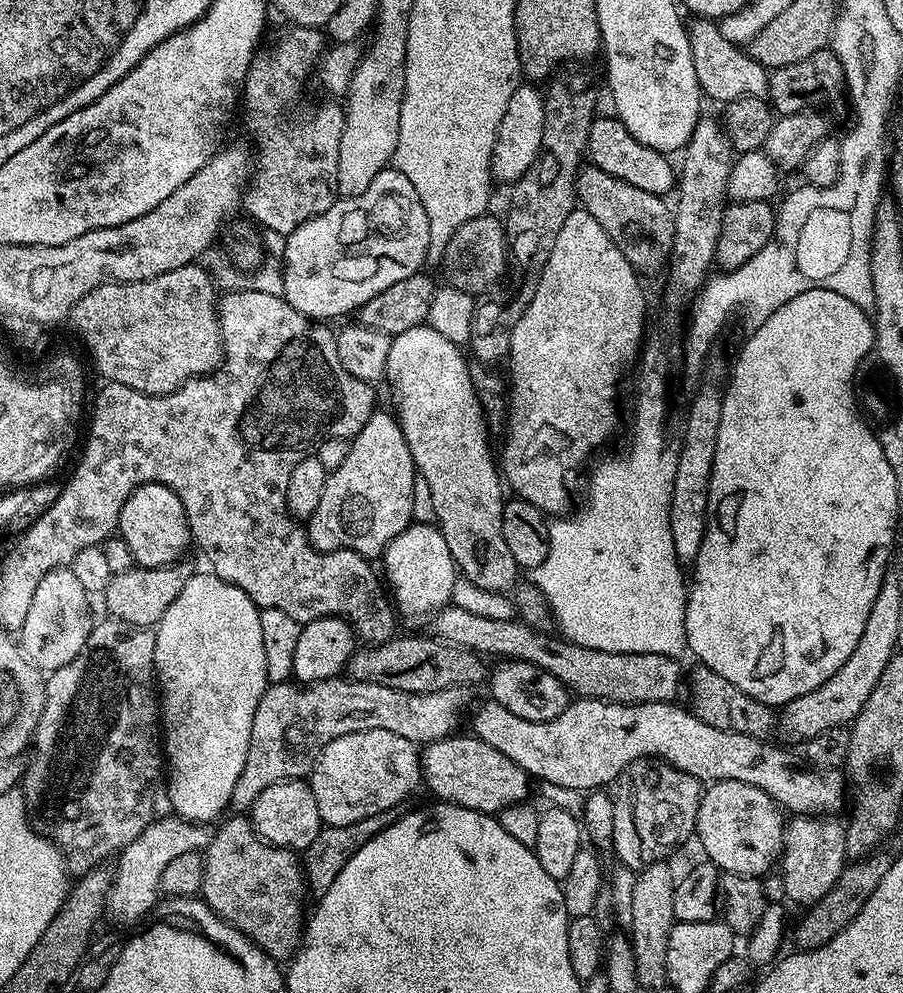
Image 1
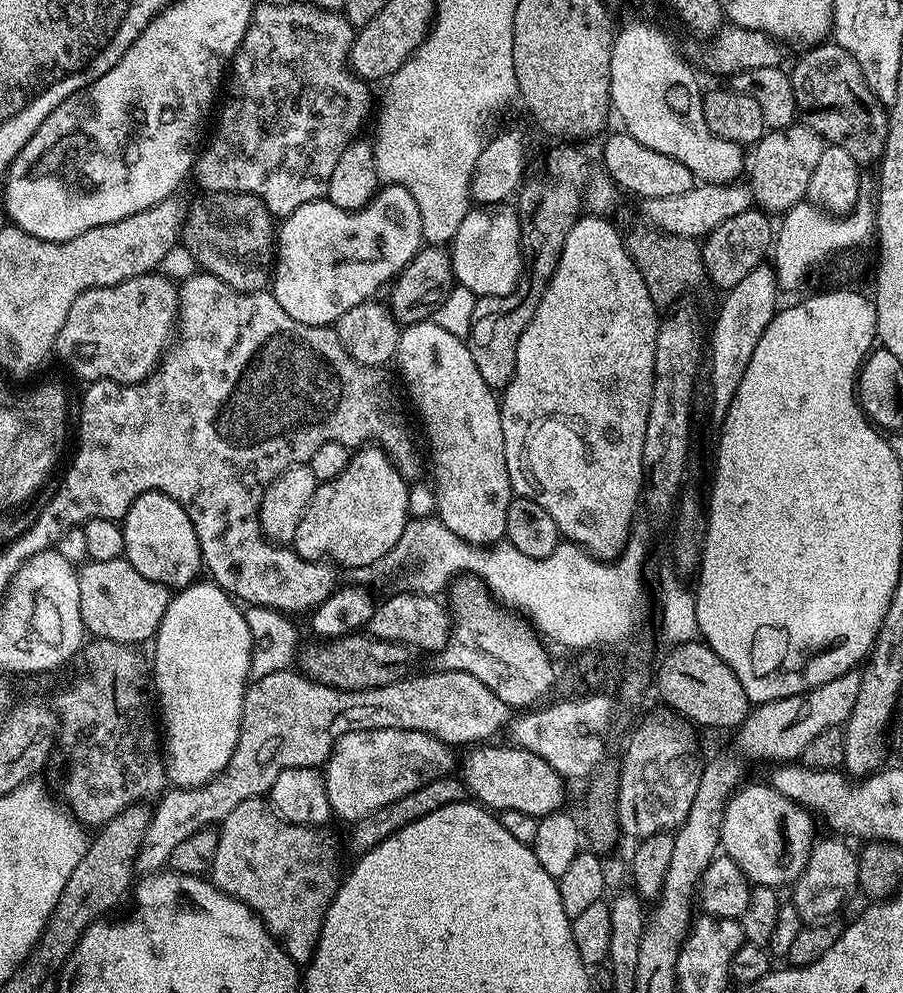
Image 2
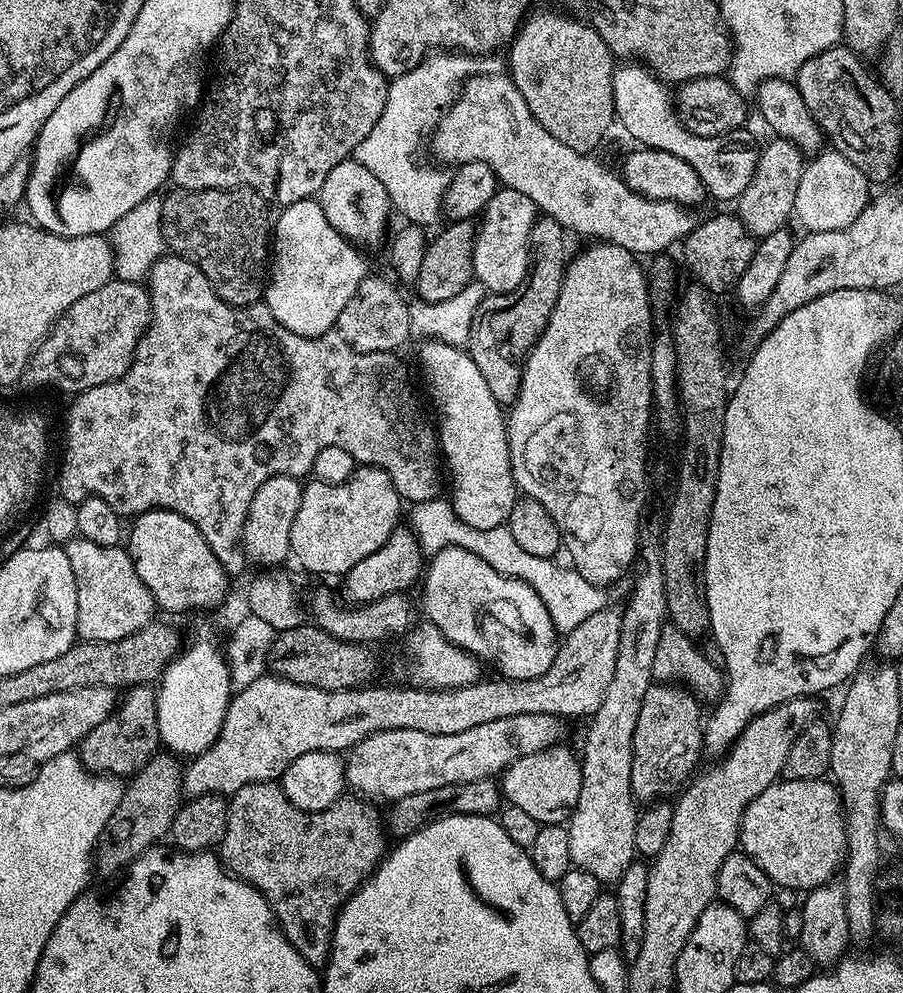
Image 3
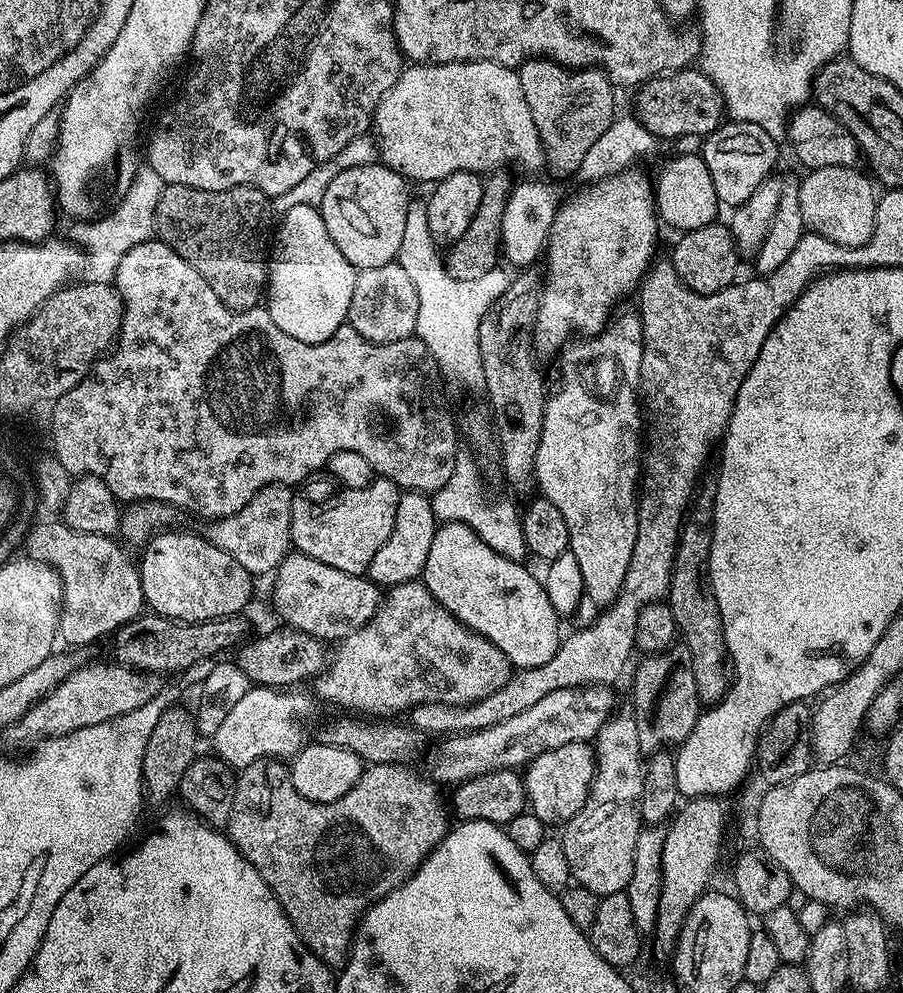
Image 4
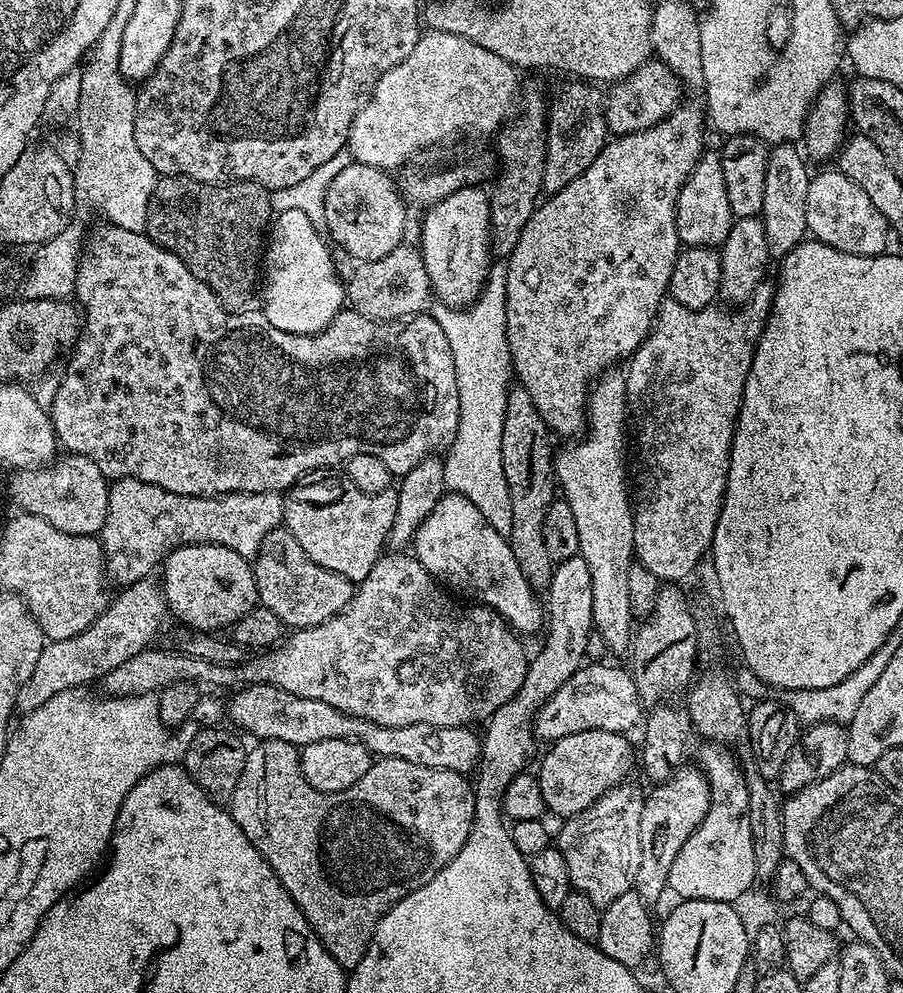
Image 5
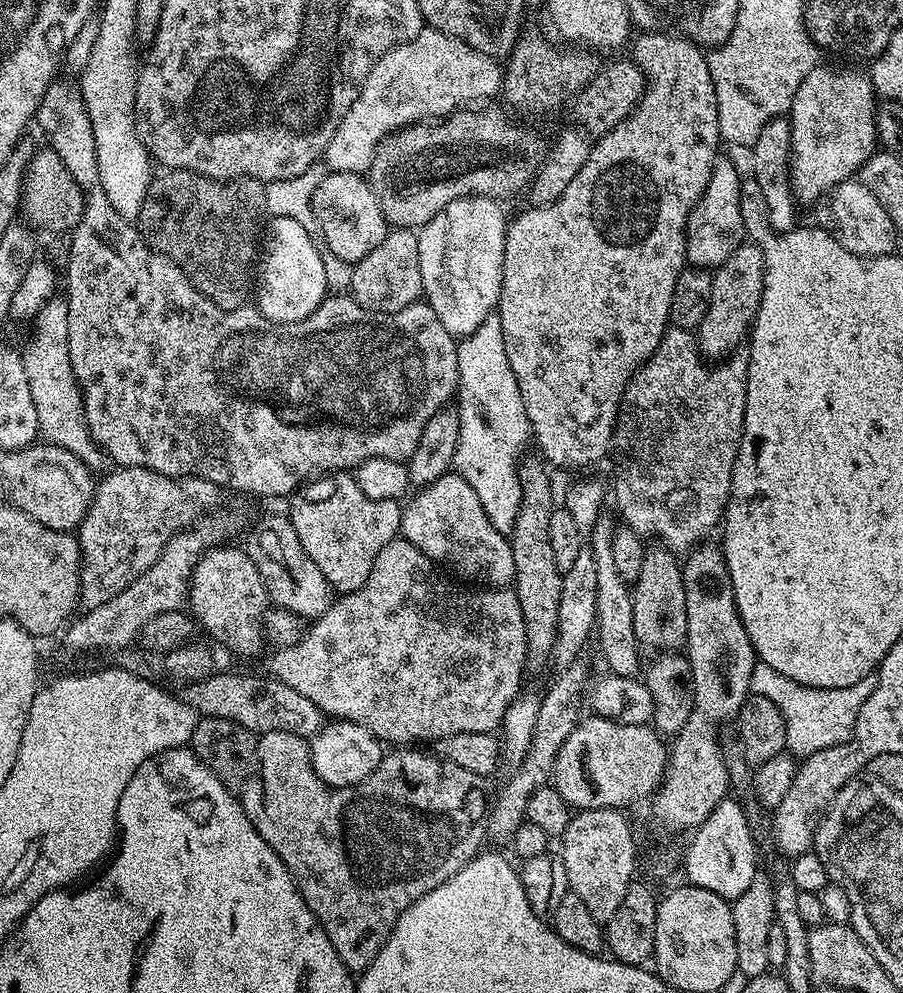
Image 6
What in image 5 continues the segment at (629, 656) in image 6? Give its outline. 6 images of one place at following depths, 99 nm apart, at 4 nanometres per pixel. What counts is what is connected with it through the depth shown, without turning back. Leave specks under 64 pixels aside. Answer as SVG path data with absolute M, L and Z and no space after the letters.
M609 370L599 377L593 383L588 394L588 423L586 431L572 444L569 448L564 448L555 453L554 463L556 466L556 483L562 498L570 506L570 514L574 514L574 526L578 526L578 546L580 547L580 556L586 562L587 569L590 570L590 587L594 593L594 606L592 607L592 626L595 635L600 635L600 640L612 652L621 652L621 654L629 651L632 642L632 633L634 631L634 617L630 610L630 566L634 563L634 518L632 517L632 501L630 499L630 476L626 471L624 473L624 428L626 432L626 421L628 415L628 399L626 398L626 382L624 381L625 373L620 370Z

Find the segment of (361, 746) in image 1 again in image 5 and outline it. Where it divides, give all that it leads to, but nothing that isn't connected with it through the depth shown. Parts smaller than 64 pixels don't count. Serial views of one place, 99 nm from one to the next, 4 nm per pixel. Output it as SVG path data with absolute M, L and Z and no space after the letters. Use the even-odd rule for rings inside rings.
M585 663L557 692L545 700L536 713L534 732L541 741L555 742L582 730L606 730L621 734L641 723L642 705L634 678L627 667L615 668L612 664ZM641 711L641 712L640 712ZM544 739L544 740L543 740Z

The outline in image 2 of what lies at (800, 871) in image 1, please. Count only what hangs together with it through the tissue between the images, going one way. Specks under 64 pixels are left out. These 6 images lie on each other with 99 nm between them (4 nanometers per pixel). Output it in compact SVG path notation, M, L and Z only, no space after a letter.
M817 839L815 843L813 843L806 866L802 870L802 874L797 878L796 883L791 885L790 888L790 892L792 892L790 903L792 903L792 905L798 910L801 921L803 921L805 925L824 922L829 918L835 917L832 915L834 915L835 912L847 902L848 895L850 895L852 891L855 893L858 888L856 883L856 879L858 878L858 866L856 865L857 853L854 851L854 848L852 852L850 845L843 844L843 842L848 843L843 839L832 839L836 840Z

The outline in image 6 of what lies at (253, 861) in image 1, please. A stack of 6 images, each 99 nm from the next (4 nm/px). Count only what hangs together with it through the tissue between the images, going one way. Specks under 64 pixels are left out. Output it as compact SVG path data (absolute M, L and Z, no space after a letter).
M266 732L256 741L256 767L253 768L252 776L245 782L238 796L246 818L250 818L254 830L258 830L258 834L262 834L262 838L268 843L270 850L274 850L274 854L278 854L278 858L282 858L282 862L288 873L294 878L306 906L320 919L320 925L326 930L338 958L342 958L344 965L353 974L363 972L370 966L370 962L374 962L374 958L378 958L378 950L382 950L382 946L390 938L401 914L411 904L418 902L418 898L430 894L430 890L434 890L438 886L442 886L442 882L454 878L454 874L458 874L458 870L462 870L462 866L466 866L478 855L482 848L480 843L485 843L486 840L490 796L489 793L484 793L485 777L470 774L470 770L462 770L462 766L454 766L454 762L441 760L431 751L428 751L429 753L415 752L414 749L415 747L412 746L397 747L392 752L389 751L378 762L376 769L362 782L358 782L354 786L335 788L322 782L322 778L318 778L312 765L312 749L305 737L289 732Z

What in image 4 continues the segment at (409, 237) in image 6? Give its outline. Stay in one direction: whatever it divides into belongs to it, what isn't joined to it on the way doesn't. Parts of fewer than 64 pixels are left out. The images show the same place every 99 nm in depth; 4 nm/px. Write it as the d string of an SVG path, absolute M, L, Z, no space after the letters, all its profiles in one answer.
M393 262L386 266L370 266L357 271L347 323L358 330L362 338L375 344L398 342L415 333L417 322L418 293L402 266Z

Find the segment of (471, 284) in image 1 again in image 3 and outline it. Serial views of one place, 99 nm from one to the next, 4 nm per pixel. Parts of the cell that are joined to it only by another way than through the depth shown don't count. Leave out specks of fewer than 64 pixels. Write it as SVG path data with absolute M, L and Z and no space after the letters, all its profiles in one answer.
M501 187L480 216L474 244L473 277L491 295L509 293L525 280L528 272L529 236L538 218L536 203L518 190Z

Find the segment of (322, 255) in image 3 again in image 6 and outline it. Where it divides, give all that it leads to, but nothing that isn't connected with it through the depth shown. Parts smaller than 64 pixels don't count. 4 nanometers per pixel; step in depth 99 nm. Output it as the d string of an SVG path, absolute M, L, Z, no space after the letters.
M271 217L266 224L266 251L254 288L255 307L266 318L283 324L298 322L314 314L330 292L325 269L322 254L318 254L302 222L296 222L292 217Z

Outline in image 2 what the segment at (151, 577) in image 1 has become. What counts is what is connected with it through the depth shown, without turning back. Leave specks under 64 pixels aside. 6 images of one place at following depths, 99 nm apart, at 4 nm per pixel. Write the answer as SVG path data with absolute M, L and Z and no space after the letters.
M126 558L110 562L89 559L78 575L82 618L85 629L93 637L133 646L140 646L143 640L151 641L155 637L170 599L170 589L165 584L142 578Z

